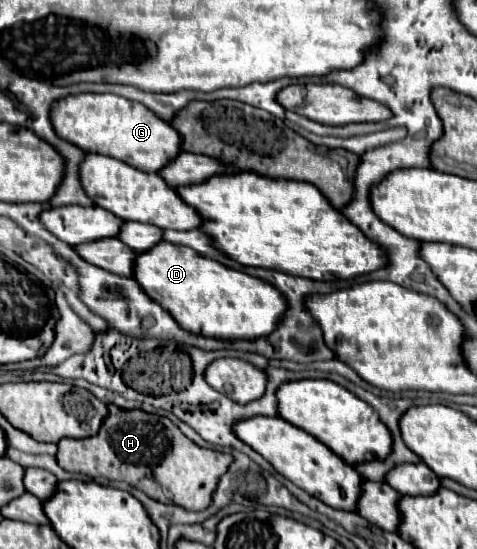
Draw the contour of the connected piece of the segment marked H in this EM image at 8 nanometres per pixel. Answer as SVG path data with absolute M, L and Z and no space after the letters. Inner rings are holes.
M110 404L108 410L110 414L102 422L102 428L96 436L84 440L64 438L58 442L56 460L66 472L84 474L90 478L106 478L112 482L122 480L140 490L140 464L160 464L158 472L154 472L156 466L150 468L152 474L148 474L148 480L142 482L144 490L152 490L160 500L168 500L186 510L200 512L212 504L212 492L216 490L220 476L228 470L228 464L232 464L232 454L200 448L166 416L144 410L122 410L114 404Z

